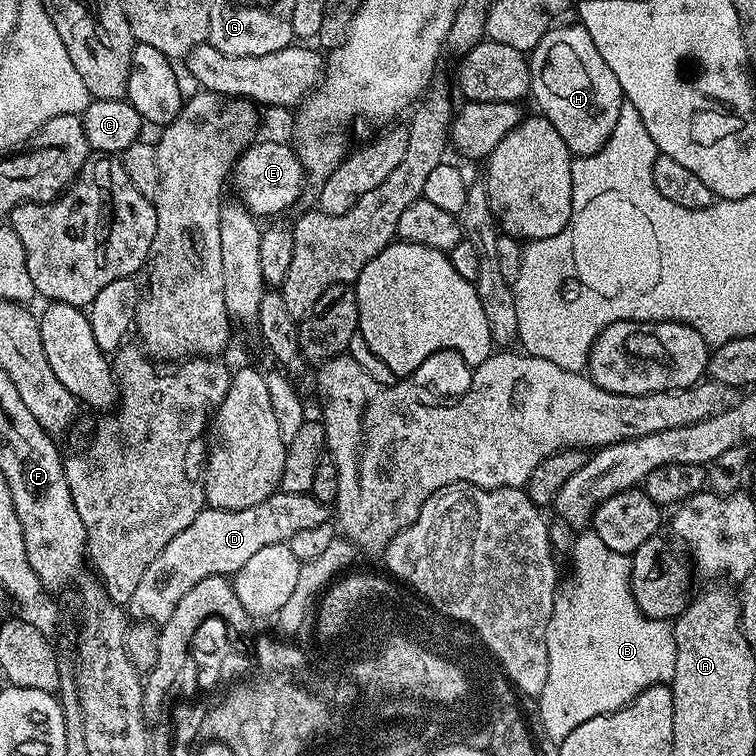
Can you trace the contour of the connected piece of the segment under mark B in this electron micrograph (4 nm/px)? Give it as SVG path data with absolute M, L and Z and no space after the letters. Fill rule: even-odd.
M584 530L580 533L570 546L576 577L565 592L563 589L557 595L550 626L546 630L548 673L538 704L540 724L553 742L564 740L570 730L582 726L582 722L590 722L590 718L625 708L652 684L668 684L674 674L676 640L672 636L673 625L667 620L652 620L644 616L636 604L630 586L631 559L625 553L610 550L596 532Z

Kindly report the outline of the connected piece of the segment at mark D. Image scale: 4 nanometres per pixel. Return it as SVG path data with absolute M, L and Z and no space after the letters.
M278 490L270 498L258 502L258 506L246 506L246 510L226 510L225 508L205 507L178 534L166 542L166 550L150 562L146 574L138 581L138 587L129 598L126 608L140 622L151 622L157 626L165 624L174 614L174 606L186 595L190 586L198 586L202 578L235 574L246 565L251 557L264 546L287 542L298 530L309 526L329 523L329 505L318 502L312 495L286 493Z

